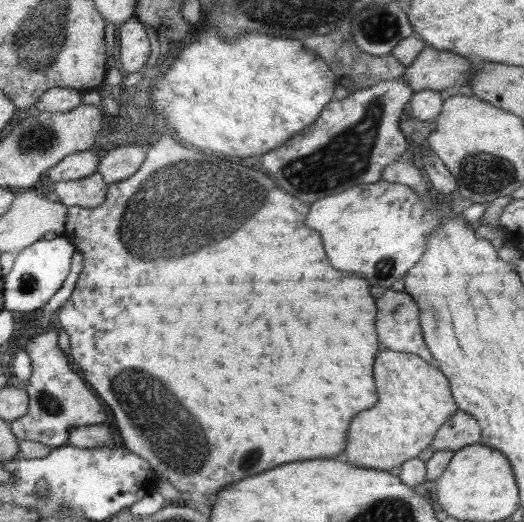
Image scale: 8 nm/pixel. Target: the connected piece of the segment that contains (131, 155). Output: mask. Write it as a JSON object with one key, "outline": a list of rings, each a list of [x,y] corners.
{"outline":[[[117,146],[115,149],[107,149],[100,157],[97,168],[107,184],[113,184],[133,175],[139,171],[145,161],[147,149],[135,146]]]}

